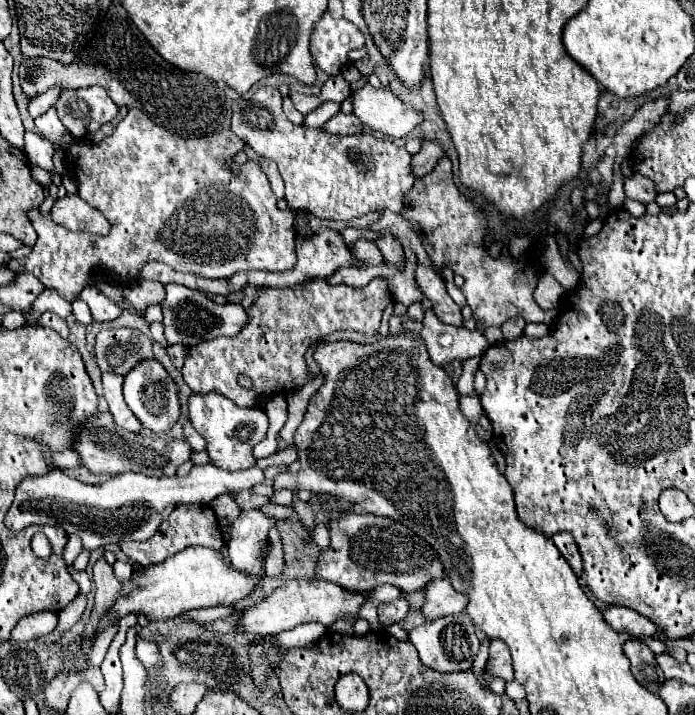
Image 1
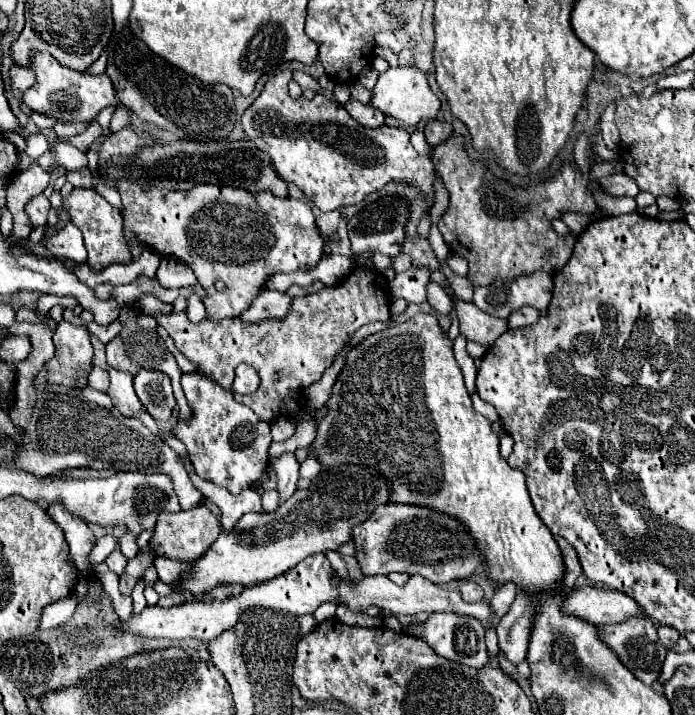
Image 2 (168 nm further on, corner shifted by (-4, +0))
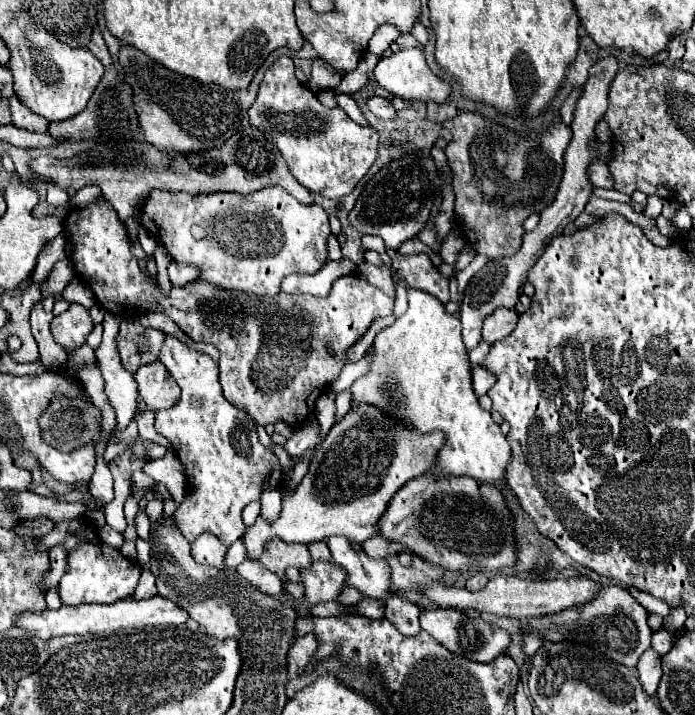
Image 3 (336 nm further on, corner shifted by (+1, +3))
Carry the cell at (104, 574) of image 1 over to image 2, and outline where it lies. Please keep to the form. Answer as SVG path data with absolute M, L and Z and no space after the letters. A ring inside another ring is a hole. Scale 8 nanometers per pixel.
M120 547L116 549L116 551L112 551L110 555L108 555L108 559L106 559L106 565L116 573L116 575L120 575L120 573L124 573L124 567L126 567L126 563L128 563L128 559L122 555L122 551L120 551Z

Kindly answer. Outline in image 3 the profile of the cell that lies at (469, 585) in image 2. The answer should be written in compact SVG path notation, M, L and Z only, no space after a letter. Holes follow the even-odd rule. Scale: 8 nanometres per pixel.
M477 572L473 578L469 578L467 582L465 582L465 588L467 590L471 590L471 592L477 592L477 590L481 590L485 584L487 584L487 576L483 574L483 572Z

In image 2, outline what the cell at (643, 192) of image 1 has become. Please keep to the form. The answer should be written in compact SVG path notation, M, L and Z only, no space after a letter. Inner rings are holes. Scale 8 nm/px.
M612 173L608 177L598 179L598 183L612 197L636 197L640 193L636 181L632 181L632 177L624 175L624 173Z

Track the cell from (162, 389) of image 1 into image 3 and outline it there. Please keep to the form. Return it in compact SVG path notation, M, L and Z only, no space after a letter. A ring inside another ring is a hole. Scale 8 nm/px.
M161 362L141 366L135 374L135 380L139 384L139 396L153 412L167 410L179 400L179 386Z

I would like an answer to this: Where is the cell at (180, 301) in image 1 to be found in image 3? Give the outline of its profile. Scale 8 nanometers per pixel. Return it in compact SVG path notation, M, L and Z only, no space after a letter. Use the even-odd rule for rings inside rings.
M341 258L337 262L327 262L319 272L311 276L287 276L281 284L281 290L287 294L311 294L311 296L327 296L331 290L331 284L347 274L353 274L355 264L347 258Z

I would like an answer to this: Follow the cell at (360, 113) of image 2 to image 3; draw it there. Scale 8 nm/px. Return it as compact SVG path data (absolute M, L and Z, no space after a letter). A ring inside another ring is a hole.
M371 96L367 100L367 108L371 114L375 114L377 118L383 118L383 120L393 120L397 114L393 110L393 106L389 104L389 98L381 98L381 96Z

